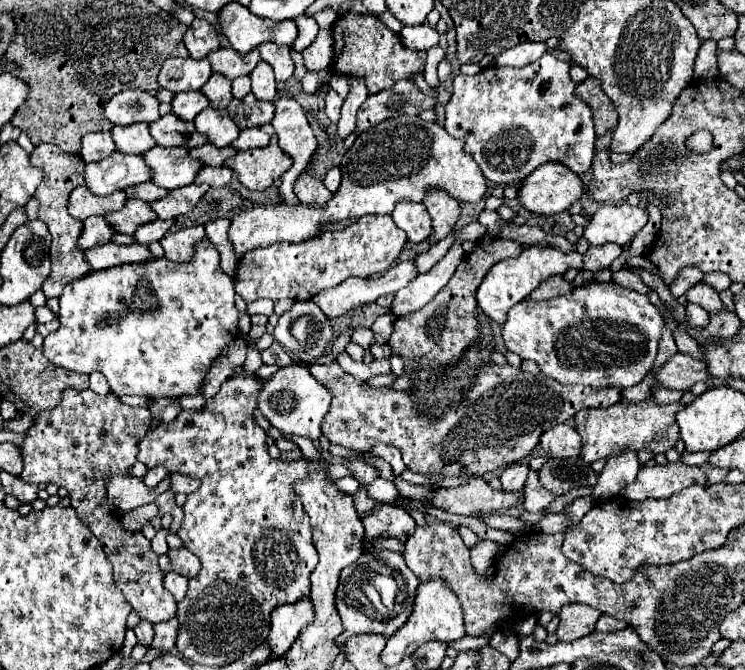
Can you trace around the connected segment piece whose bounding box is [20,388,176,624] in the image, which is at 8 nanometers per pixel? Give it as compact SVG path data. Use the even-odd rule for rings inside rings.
M64 390L62 402L44 414L36 418L36 426L26 432L26 440L20 448L20 454L24 458L24 470L20 478L30 484L58 484L68 490L70 506L76 510L76 514L82 518L82 522L90 528L90 532L102 542L102 550L112 564L112 574L116 586L126 596L128 604L134 608L134 612L152 624L164 622L176 616L176 600L172 594L162 586L164 572L158 566L158 556L150 548L150 540L142 536L142 532L128 532L120 526L118 516L110 514L110 508L106 504L106 480L110 474L130 474L130 468L136 462L138 454L138 440L148 432L152 424L152 414L148 408L132 408L122 404L116 394L98 396L92 390Z

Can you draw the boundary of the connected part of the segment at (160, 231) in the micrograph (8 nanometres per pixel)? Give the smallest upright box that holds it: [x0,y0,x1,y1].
[136,218,174,244]

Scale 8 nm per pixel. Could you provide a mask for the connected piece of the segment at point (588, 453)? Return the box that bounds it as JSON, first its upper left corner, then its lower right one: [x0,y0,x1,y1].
[576,400,684,462]

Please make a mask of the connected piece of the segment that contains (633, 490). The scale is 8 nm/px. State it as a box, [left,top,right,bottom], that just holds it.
[624,462,728,500]

